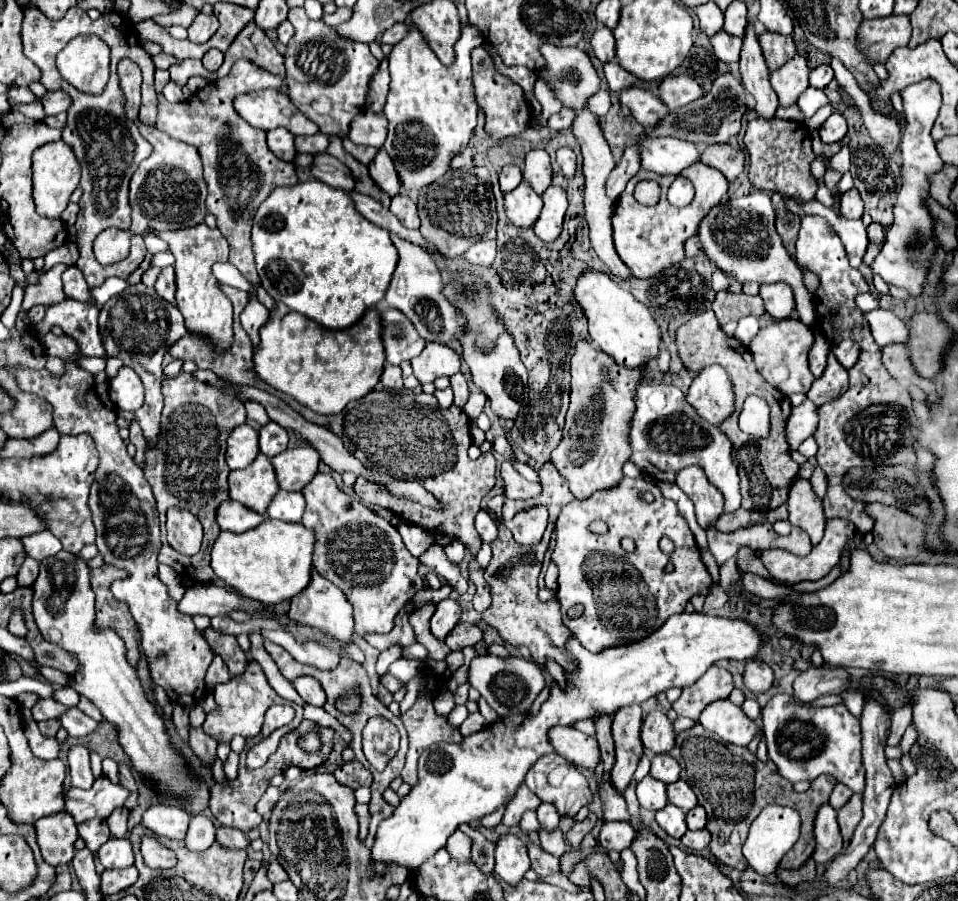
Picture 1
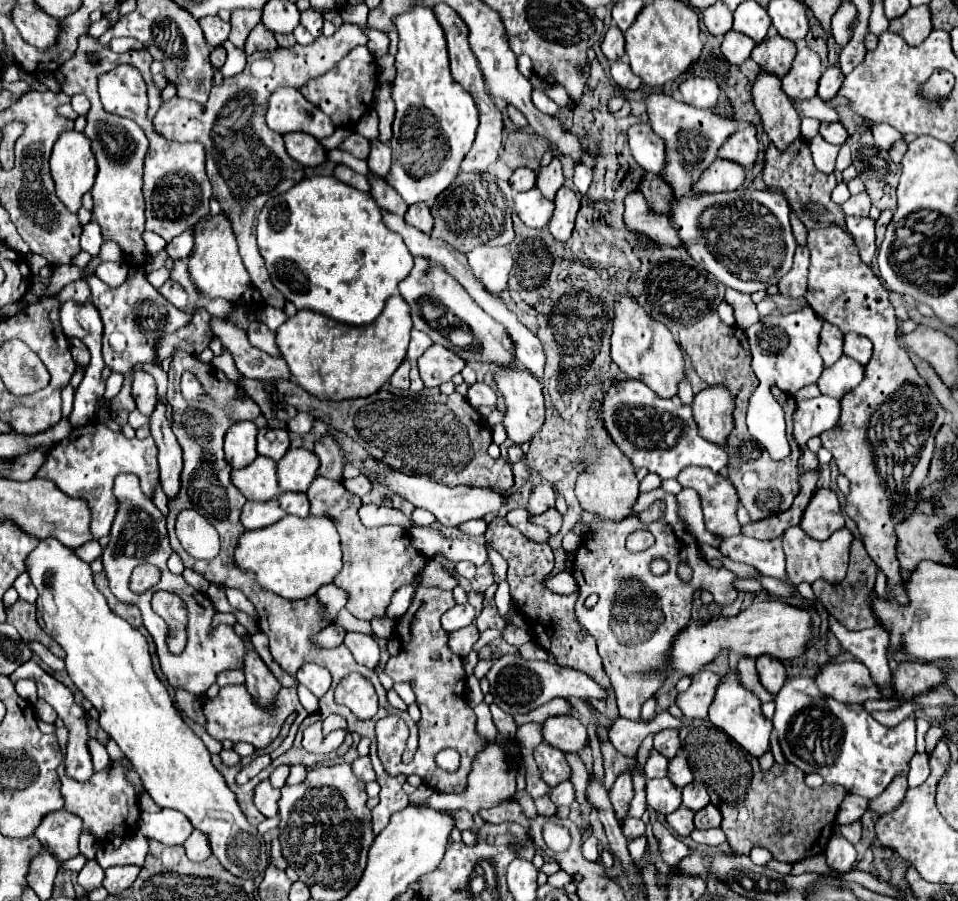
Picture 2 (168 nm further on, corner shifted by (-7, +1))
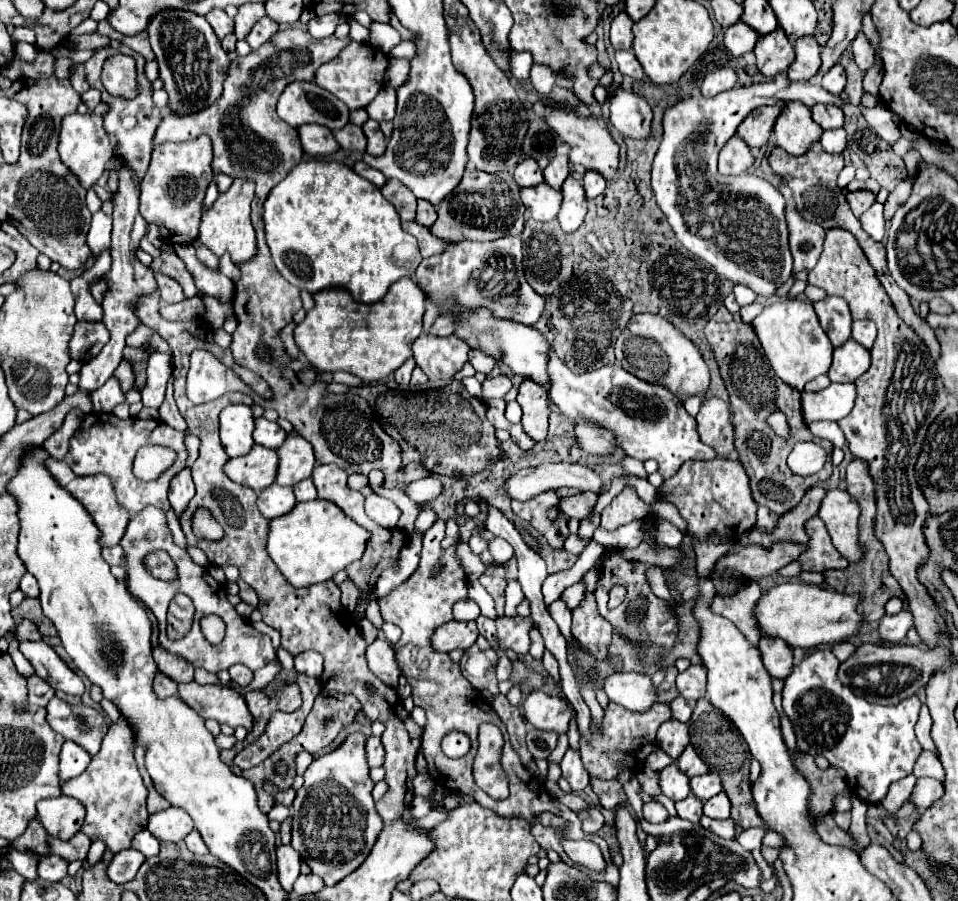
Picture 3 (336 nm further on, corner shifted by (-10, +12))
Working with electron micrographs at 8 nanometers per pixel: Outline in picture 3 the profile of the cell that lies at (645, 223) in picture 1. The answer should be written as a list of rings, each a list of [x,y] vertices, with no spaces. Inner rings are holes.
[[[733,136],[719,154],[719,172],[721,174],[741,174],[753,164],[753,154],[749,146],[739,138]]]

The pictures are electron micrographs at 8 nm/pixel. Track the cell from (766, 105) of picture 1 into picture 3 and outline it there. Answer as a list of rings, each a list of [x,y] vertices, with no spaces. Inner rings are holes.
[[[789,102],[775,122],[777,146],[791,156],[805,154],[815,142],[819,142],[823,128],[813,122],[811,110],[801,102]]]

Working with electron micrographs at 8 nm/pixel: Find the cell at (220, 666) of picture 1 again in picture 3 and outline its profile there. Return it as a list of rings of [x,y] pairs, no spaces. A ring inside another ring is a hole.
[[[243,664],[231,666],[231,668],[229,668],[229,674],[231,674],[231,680],[235,680],[235,682],[241,684],[241,686],[247,686],[247,684],[253,680],[253,672],[251,672],[247,666],[243,666]]]

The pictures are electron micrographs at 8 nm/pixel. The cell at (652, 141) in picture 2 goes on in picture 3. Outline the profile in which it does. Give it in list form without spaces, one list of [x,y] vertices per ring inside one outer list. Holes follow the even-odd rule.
[[[615,88],[609,98],[611,124],[627,138],[649,138],[651,134],[651,106],[645,98],[637,96],[631,90]]]

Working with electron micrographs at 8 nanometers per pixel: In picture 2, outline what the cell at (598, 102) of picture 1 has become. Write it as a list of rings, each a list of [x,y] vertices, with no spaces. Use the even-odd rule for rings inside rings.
[[[532,91],[532,103],[536,105],[536,109],[540,109],[542,113],[548,113],[548,115],[558,115],[560,107],[544,93],[544,91]]]

